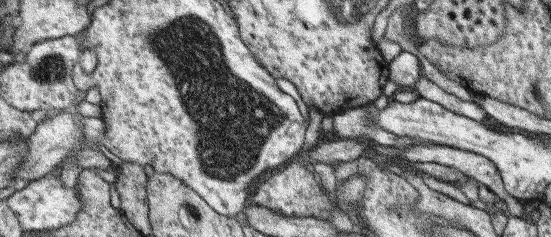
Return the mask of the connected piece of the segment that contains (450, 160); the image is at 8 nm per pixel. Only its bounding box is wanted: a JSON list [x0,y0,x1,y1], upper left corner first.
[374,144,526,218]

